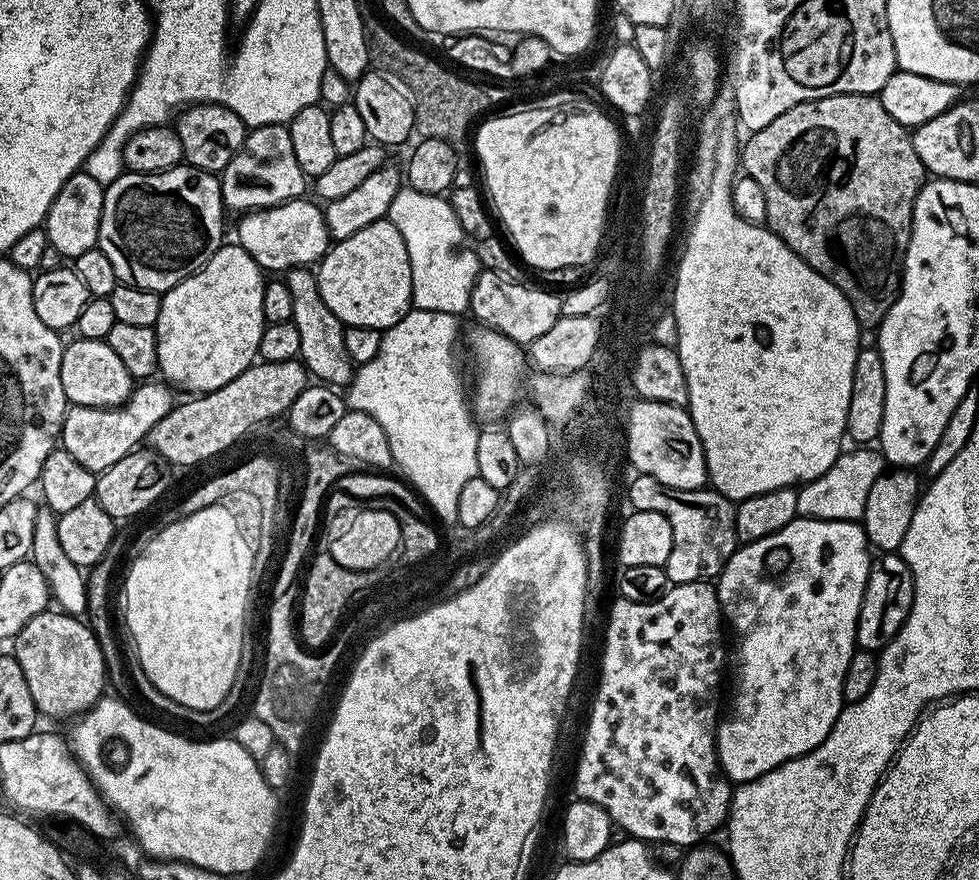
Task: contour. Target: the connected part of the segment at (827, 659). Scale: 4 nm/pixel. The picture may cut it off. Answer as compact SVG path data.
M796 517L782 530L766 538L760 538L757 542L739 545L734 555L727 560L726 566L717 576L714 587L720 599L720 610L723 619L735 632L732 642L734 660L729 663L728 675L732 680L732 713L719 721L716 729L716 757L720 760L720 771L728 777L729 781L737 785L744 784L747 780L758 778L778 766L782 766L787 760L798 758L810 750L814 750L830 734L838 714L845 706L842 682L845 680L846 668L850 658L856 651L857 618L861 612L861 602L865 594L866 582L869 580L869 566L872 561L872 552L868 542L868 536L864 527L857 521L850 520L822 520L810 517Z

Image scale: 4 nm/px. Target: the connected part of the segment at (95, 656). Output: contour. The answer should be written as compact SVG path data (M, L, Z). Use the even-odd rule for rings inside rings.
M59 610L42 611L22 626L14 647L18 666L22 666L22 674L26 674L30 686L30 698L34 698L34 706L41 717L79 717L105 695L102 650L83 619Z

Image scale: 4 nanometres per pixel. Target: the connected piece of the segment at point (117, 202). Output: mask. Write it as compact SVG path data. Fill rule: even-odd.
M177 166L164 172L125 171L104 189L98 246L114 265L119 283L163 294L197 272L225 243L224 216L226 209L217 173L191 166Z

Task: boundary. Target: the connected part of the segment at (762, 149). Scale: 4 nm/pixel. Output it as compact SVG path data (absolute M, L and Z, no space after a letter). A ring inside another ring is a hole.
M827 96L810 102L802 102L786 114L778 114L770 126L762 126L762 130L751 133L748 141L742 144L742 168L747 176L754 178L758 186L762 186L762 194L766 197L766 226L783 244L798 258L802 258L822 278L826 278L838 291L852 303L852 309L861 328L872 327L879 329L880 323L886 318L890 306L894 306L900 294L900 285L904 275L904 255L912 233L912 211L921 188L926 183L926 169L922 158L918 158L918 150L914 150L914 142L909 129L894 122L890 114L886 114L886 106L876 96Z

